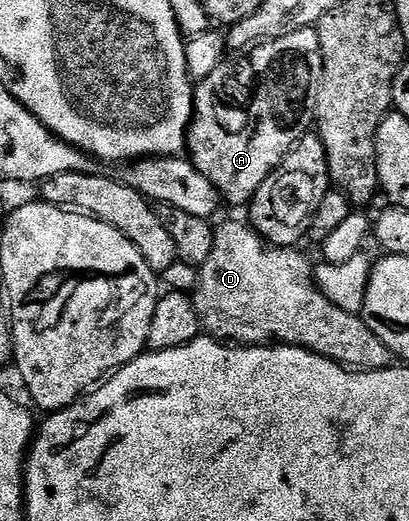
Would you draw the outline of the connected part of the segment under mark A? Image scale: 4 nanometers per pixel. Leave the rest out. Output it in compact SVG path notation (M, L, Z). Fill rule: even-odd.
M316 27L298 30L295 34L288 34L283 38L268 40L257 45L256 48L248 53L248 56L250 61L241 60L245 58L233 58L237 60L232 60L232 58L226 59L215 70L211 70L211 74L207 74L205 80L200 81L196 85L193 100L193 121L189 124L189 134L187 137L187 152L196 168L224 195L226 192L231 203L242 204L242 206L248 205L252 201L253 195L259 190L259 186L263 186L263 182L267 182L269 175L283 163L287 158L287 154L291 154L293 147L303 137L310 135L317 118L317 103L319 102L321 83L325 73L325 56L321 52L321 42Z

